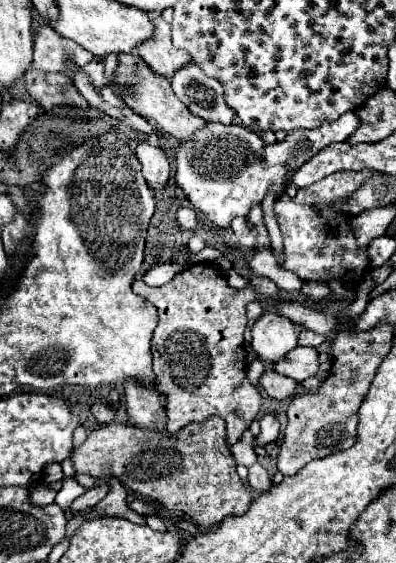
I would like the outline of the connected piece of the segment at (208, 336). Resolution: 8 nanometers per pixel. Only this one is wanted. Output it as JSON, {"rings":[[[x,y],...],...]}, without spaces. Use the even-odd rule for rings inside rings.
{"rings":[[[193,264],[171,282],[157,288],[135,280],[133,292],[149,300],[159,312],[151,352],[157,390],[165,396],[167,430],[177,432],[189,422],[203,422],[209,416],[219,416],[227,422],[227,442],[233,446],[261,406],[259,390],[245,378],[245,306],[255,300],[253,288],[235,290],[227,284],[219,268],[211,264]]]}

